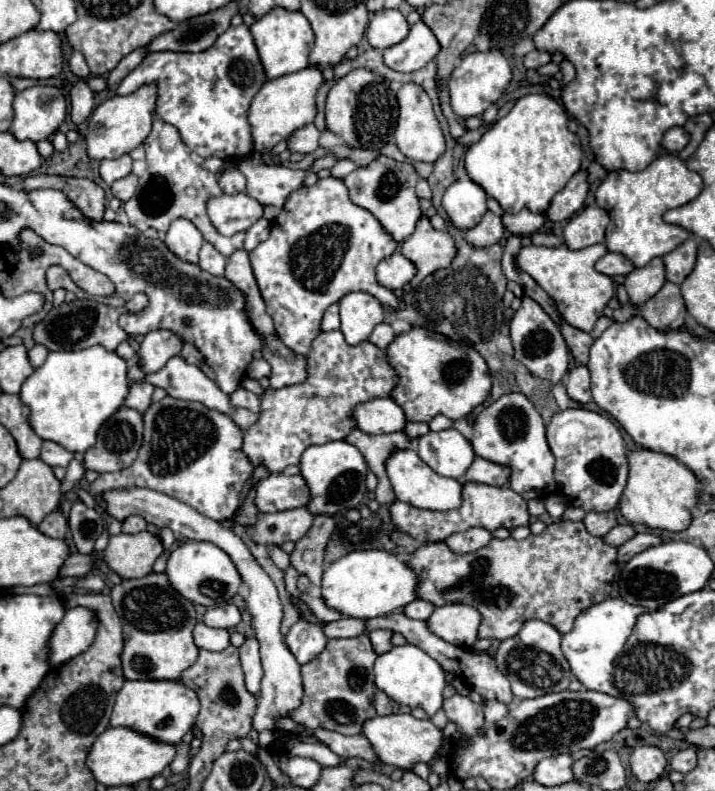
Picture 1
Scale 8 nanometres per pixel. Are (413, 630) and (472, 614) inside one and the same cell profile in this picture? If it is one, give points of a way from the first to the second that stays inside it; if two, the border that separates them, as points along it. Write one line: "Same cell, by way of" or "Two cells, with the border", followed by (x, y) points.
Two cells, with the border (427, 622), (427, 627), (433, 635), (437, 635), (437, 637), (451, 645), (470, 649)

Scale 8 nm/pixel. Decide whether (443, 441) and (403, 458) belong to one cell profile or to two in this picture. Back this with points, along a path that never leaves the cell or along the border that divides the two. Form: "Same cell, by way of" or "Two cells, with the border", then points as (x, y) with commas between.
Two cells, with the border (414, 446), (421, 461), (429, 465), (435, 473), (443, 475), (443, 477), (462, 481)

